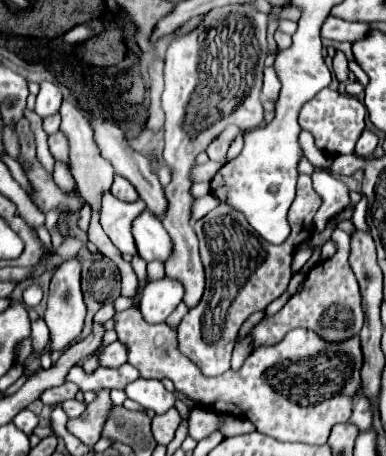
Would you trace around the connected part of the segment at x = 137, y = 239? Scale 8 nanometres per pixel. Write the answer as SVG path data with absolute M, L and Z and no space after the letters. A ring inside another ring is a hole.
M144 209L142 215L134 219L132 235L138 255L146 261L166 261L172 253L172 241L160 223L160 217L150 215L148 209Z

